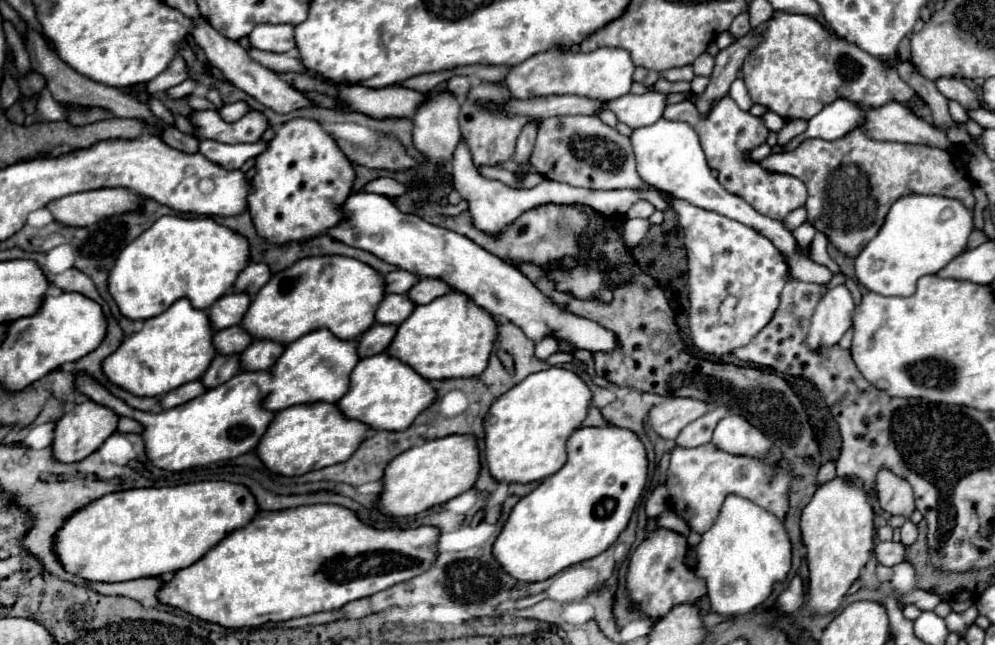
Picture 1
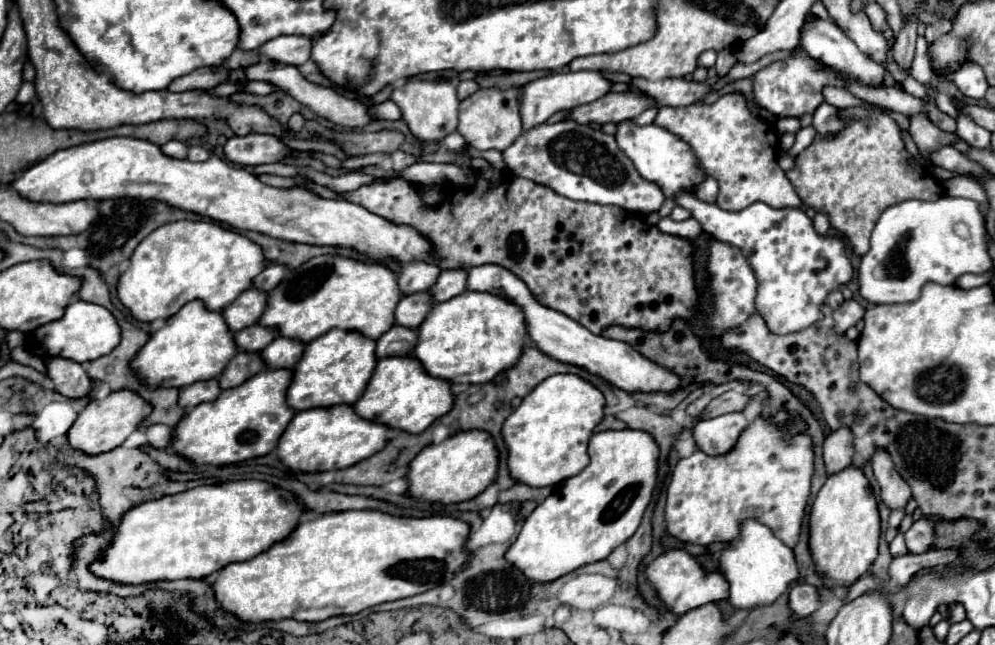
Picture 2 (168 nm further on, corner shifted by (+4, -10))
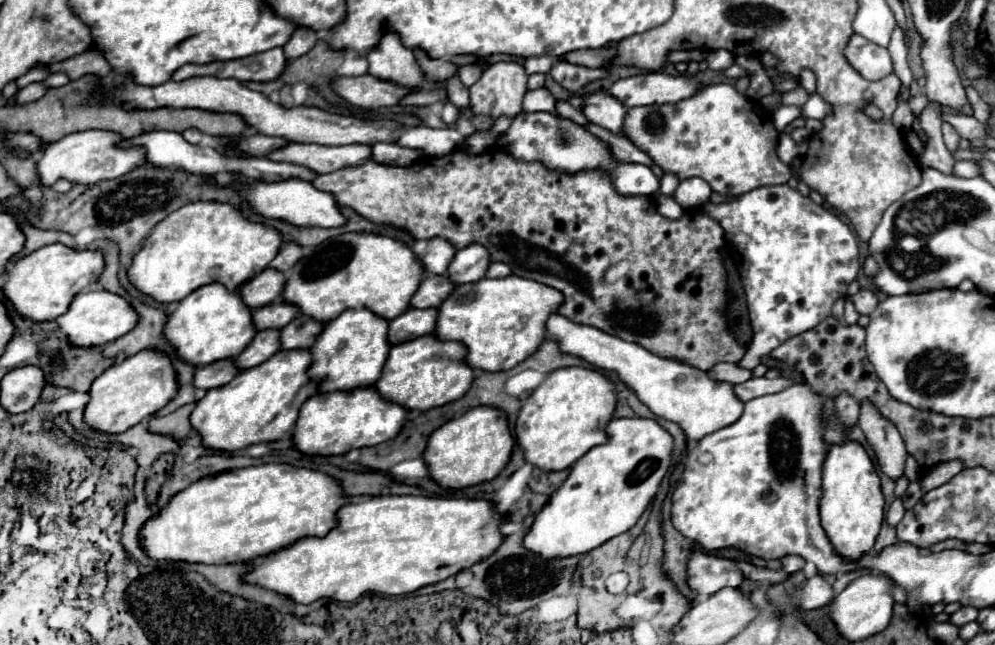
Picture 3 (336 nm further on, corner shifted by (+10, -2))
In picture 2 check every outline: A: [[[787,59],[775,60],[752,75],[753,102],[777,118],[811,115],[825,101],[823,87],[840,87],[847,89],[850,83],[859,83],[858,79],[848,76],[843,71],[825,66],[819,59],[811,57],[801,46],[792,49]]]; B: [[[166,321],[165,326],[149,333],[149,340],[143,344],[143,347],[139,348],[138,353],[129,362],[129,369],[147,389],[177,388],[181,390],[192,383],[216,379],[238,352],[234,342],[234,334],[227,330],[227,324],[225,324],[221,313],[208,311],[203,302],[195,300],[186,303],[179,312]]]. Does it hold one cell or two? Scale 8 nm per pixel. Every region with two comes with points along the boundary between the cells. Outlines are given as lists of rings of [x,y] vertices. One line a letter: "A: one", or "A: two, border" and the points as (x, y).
A: one
B: one

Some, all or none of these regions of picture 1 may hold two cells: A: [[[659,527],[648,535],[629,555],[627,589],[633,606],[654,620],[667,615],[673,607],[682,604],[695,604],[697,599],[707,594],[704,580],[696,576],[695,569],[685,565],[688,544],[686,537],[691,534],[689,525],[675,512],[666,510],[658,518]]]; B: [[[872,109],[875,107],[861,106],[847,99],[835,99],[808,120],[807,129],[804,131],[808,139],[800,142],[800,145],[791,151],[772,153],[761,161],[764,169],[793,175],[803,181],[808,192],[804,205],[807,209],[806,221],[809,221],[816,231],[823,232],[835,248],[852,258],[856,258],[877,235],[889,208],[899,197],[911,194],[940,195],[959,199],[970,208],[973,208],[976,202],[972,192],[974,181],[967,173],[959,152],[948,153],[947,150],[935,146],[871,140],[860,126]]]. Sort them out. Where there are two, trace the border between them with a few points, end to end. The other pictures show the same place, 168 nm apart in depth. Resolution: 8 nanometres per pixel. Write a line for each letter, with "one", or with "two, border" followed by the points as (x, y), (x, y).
A: two, border (659, 526), (679, 532), (685, 537)
B: two, border (859, 128), (855, 127), (832, 140), (818, 137), (808, 138)

